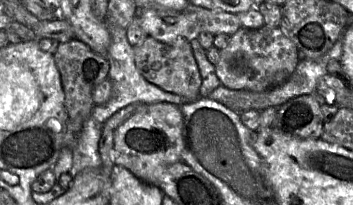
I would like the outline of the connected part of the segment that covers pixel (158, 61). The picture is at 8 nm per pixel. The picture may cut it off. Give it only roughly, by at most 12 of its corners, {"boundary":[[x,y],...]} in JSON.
{"boundary":[[190,40],[134,46],[150,83],[190,101],[202,79]]}

